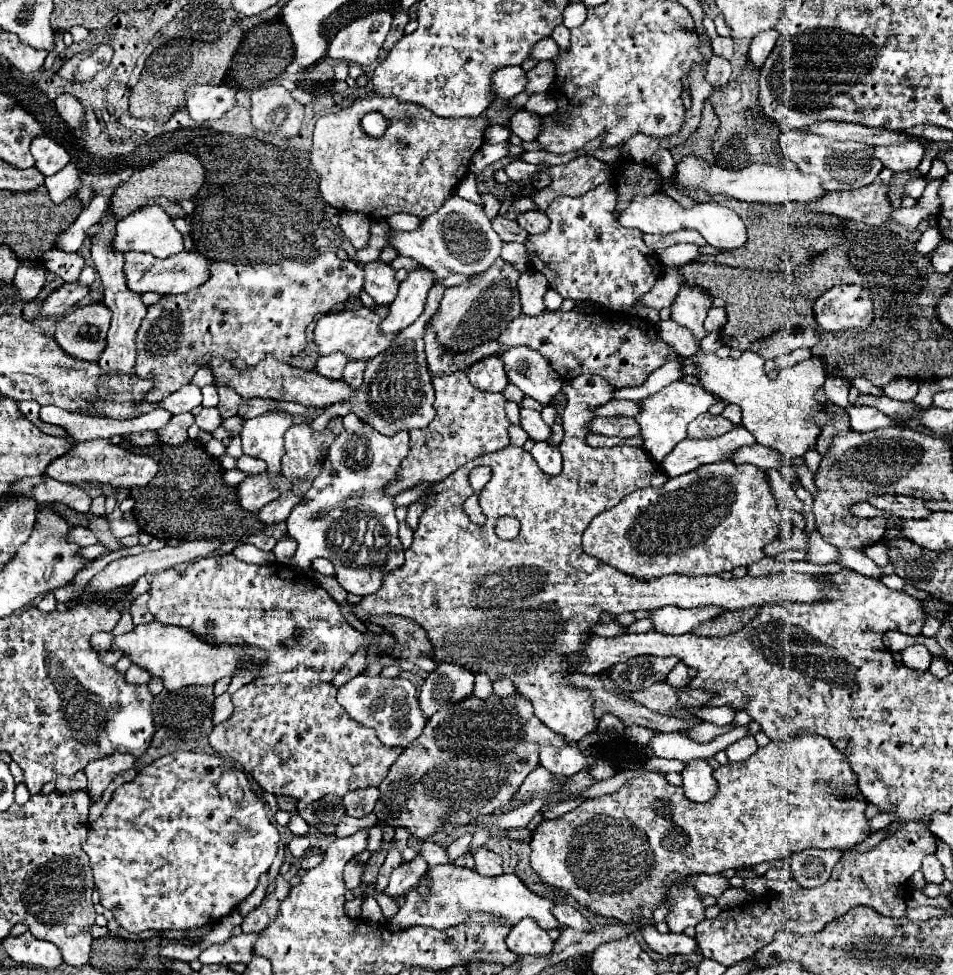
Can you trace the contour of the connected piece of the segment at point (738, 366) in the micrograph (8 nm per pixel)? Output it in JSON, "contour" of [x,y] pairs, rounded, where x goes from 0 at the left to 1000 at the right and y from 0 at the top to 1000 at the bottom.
{"contour":[[[732,358],[728,366],[735,370],[735,395],[741,401],[758,407],[762,413],[776,415],[779,438],[785,440],[797,456],[816,461],[827,471],[844,469],[846,463],[856,458],[860,440],[852,434],[852,430],[863,422],[863,415],[856,411],[854,403],[867,391],[867,376],[858,366],[850,366],[820,379],[814,389],[806,389],[800,378],[802,368],[789,360],[781,360],[776,368],[756,368],[749,362],[739,362]]]}

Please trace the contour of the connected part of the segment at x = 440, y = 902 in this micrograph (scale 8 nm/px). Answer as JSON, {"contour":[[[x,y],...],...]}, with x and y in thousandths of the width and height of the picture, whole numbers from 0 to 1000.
{"contour":[[[458,887],[447,897],[451,902],[451,914],[447,920],[439,916],[439,906],[424,916],[424,926],[420,928],[418,936],[409,943],[409,953],[426,953],[434,949],[455,951],[455,953],[468,953],[474,949],[481,949],[481,945],[487,945],[485,941],[491,941],[491,936],[504,934],[504,936],[518,936],[529,941],[535,949],[541,949],[550,941],[560,941],[565,949],[571,953],[590,951],[581,938],[577,936],[579,924],[573,920],[567,920],[558,916],[541,897],[523,897],[523,899],[510,899],[499,895],[497,891],[487,891],[478,887]]]}

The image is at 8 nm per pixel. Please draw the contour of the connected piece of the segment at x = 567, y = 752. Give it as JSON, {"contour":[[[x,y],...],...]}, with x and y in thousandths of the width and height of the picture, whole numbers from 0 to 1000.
{"contour":[[[569,764],[565,772],[567,785],[583,795],[604,795],[617,787],[613,774],[604,768],[604,764],[594,764],[588,768],[579,764]]]}

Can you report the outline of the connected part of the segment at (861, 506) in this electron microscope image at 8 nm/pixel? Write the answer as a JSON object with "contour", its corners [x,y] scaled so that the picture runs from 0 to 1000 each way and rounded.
{"contour":[[[896,516],[894,520],[892,520],[892,524],[898,528],[898,530],[923,530],[923,528],[928,528],[928,530],[932,530],[932,526],[923,526],[923,522],[915,522],[915,518],[911,518],[911,516]]]}

